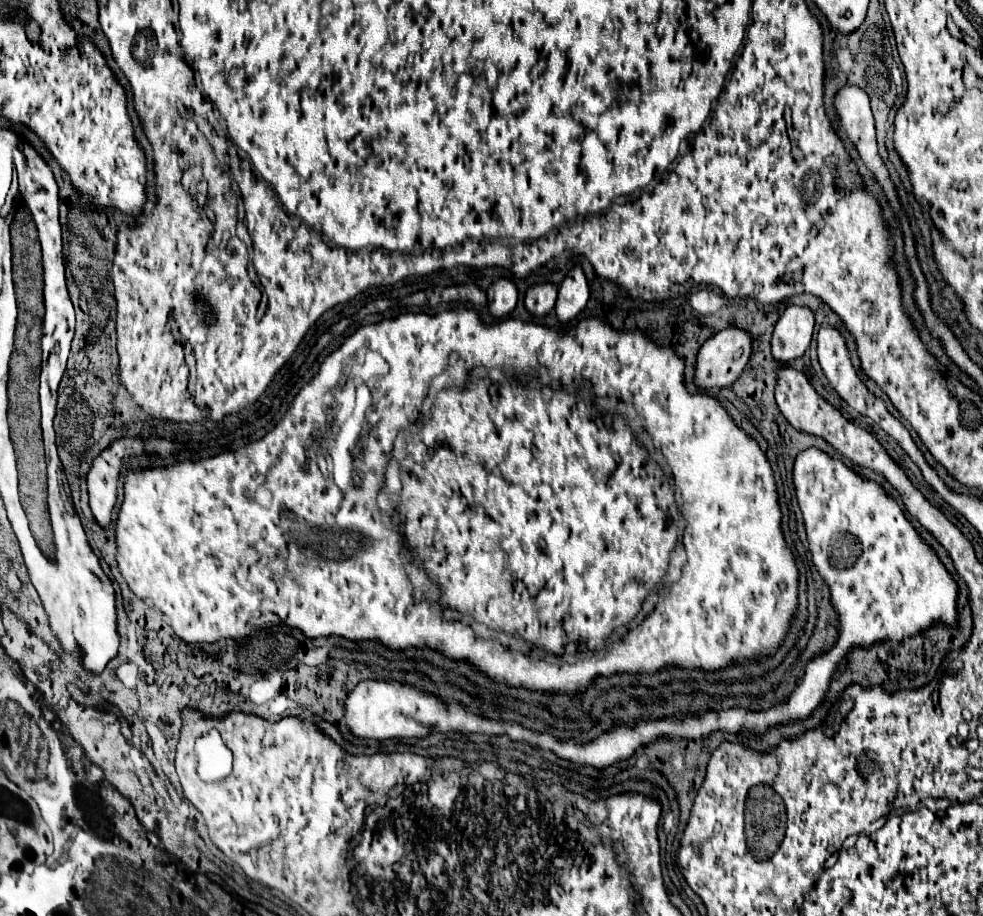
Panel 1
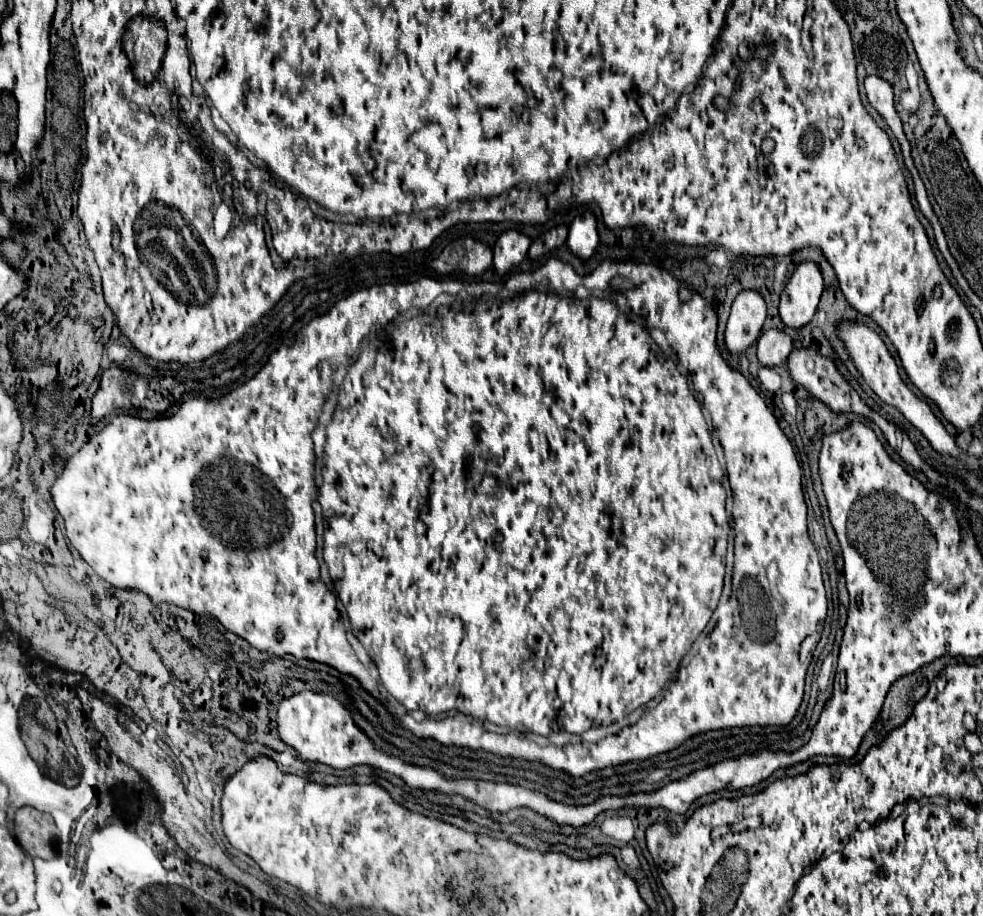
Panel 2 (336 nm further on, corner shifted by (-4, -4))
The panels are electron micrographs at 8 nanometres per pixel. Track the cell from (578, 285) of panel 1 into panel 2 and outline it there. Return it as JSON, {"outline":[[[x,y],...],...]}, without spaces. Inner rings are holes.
{"outline":[[[582,213],[574,219],[570,225],[570,235],[566,241],[568,249],[582,261],[590,259],[594,249],[598,247],[598,231],[596,231],[596,219],[592,213]]]}

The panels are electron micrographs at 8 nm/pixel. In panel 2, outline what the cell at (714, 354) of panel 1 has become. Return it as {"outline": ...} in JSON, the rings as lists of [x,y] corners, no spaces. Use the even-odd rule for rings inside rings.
{"outline":[[[742,291],[734,303],[728,317],[724,341],[726,349],[732,355],[746,353],[752,347],[766,321],[766,303],[758,291]]]}

